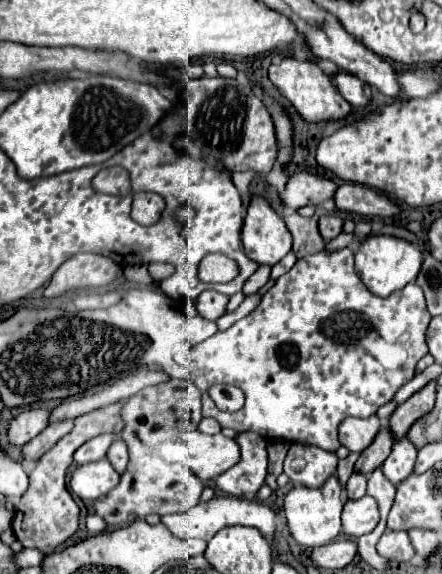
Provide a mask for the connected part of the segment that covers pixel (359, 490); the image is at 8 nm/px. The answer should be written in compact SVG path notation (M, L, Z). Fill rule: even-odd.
M354 472L350 476L350 480L346 482L346 488L344 488L346 496L344 496L344 500L358 500L358 498L362 498L366 494L366 480L368 478L364 474Z

